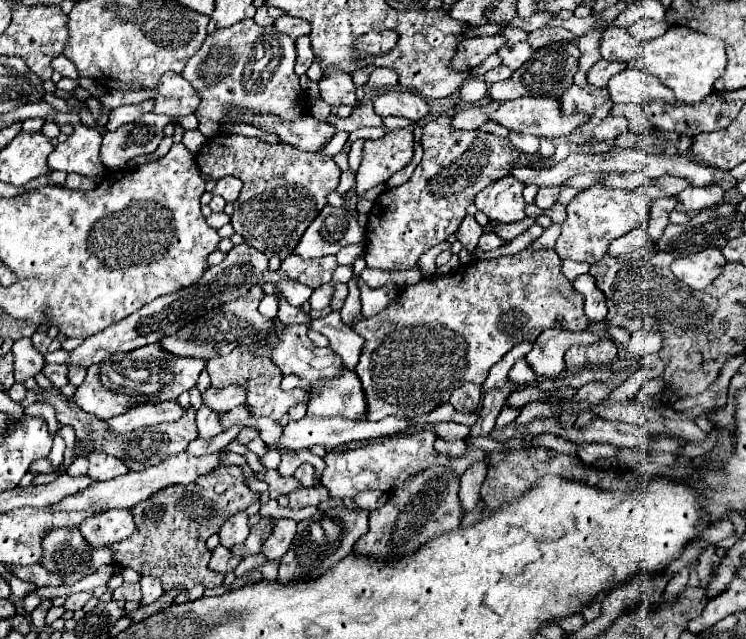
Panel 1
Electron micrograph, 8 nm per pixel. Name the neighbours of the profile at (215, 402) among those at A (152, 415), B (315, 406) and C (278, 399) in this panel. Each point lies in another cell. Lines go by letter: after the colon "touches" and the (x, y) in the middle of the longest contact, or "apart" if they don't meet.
A: apart
B: apart
C: touches (230, 384)

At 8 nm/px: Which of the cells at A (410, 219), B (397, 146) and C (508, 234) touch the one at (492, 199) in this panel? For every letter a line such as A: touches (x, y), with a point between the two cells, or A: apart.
A: touches (489, 185)
B: apart
C: touches (512, 222)

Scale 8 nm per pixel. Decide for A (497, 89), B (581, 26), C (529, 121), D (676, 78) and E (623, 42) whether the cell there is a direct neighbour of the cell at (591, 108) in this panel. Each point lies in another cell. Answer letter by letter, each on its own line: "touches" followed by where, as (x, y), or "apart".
A: touches (565, 89)
B: apart
C: touches (572, 112)
D: apart
E: apart

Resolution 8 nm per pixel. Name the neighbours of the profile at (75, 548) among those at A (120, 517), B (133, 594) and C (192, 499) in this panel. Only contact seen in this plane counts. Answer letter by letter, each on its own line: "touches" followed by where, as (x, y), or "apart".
A: touches (88, 542)
B: apart
C: touches (112, 554)

